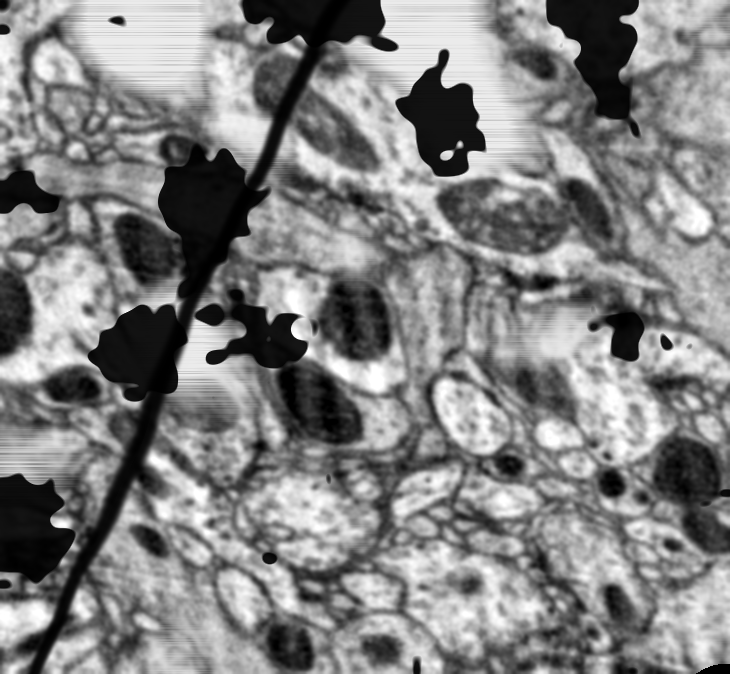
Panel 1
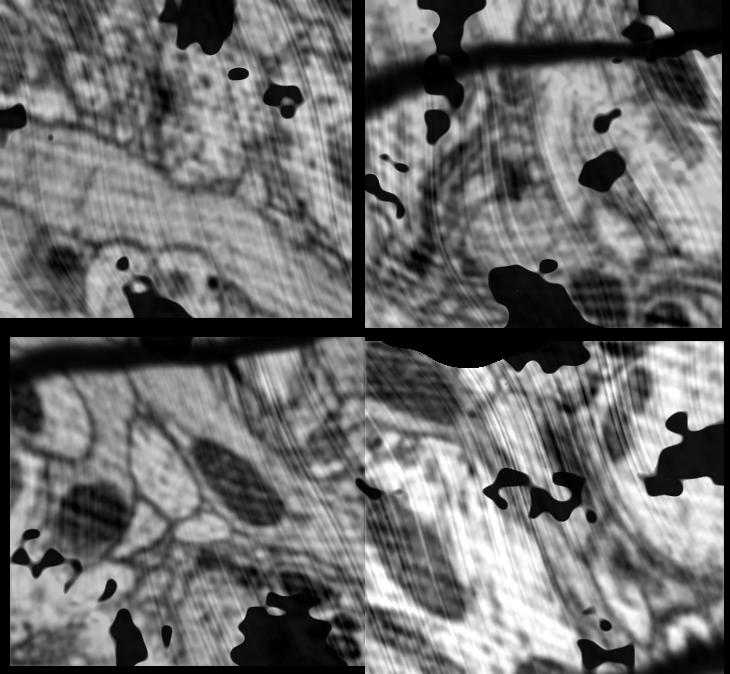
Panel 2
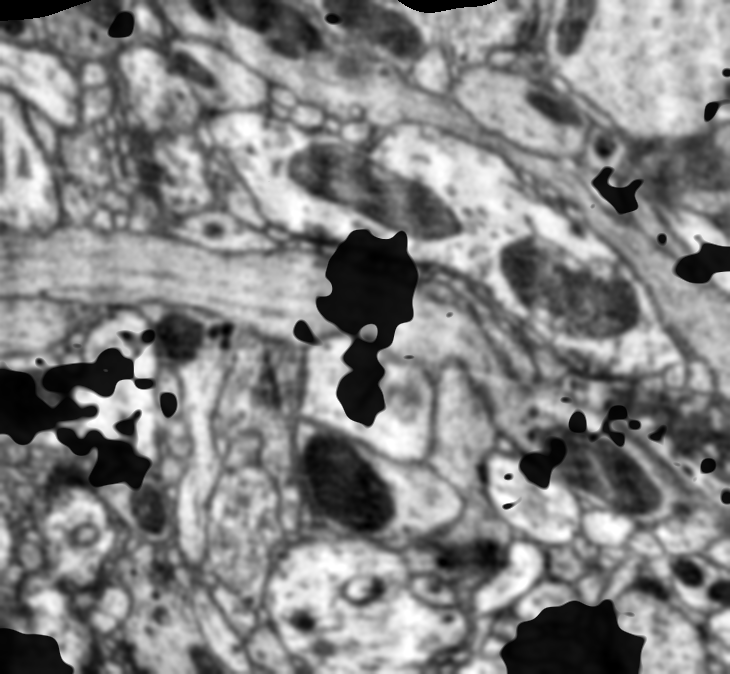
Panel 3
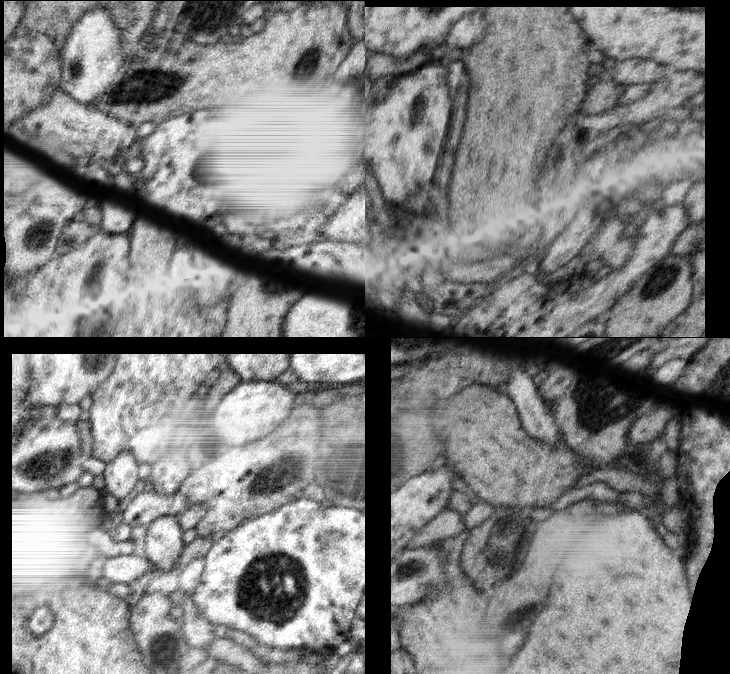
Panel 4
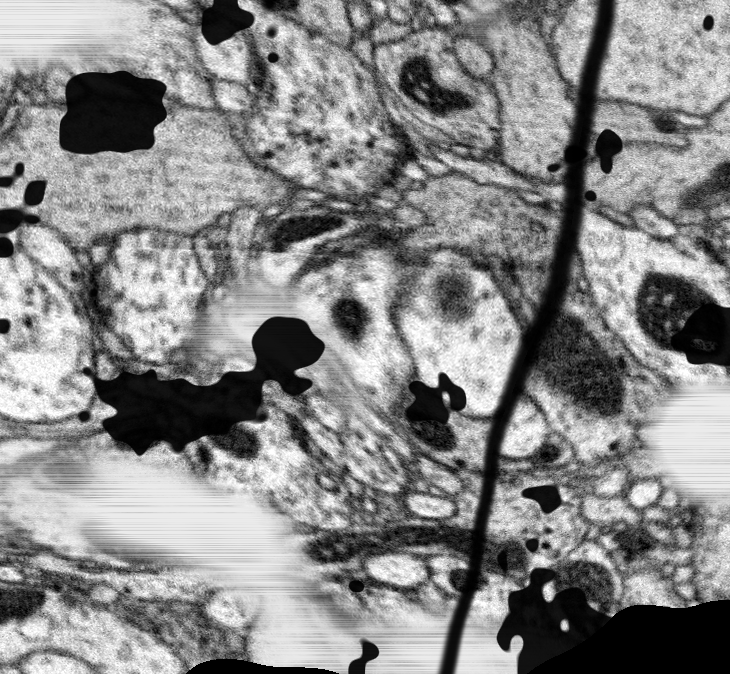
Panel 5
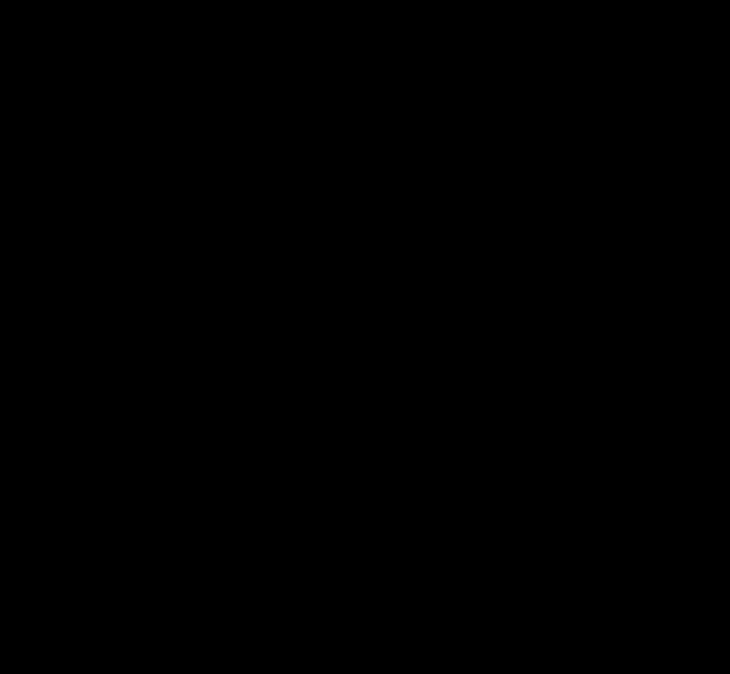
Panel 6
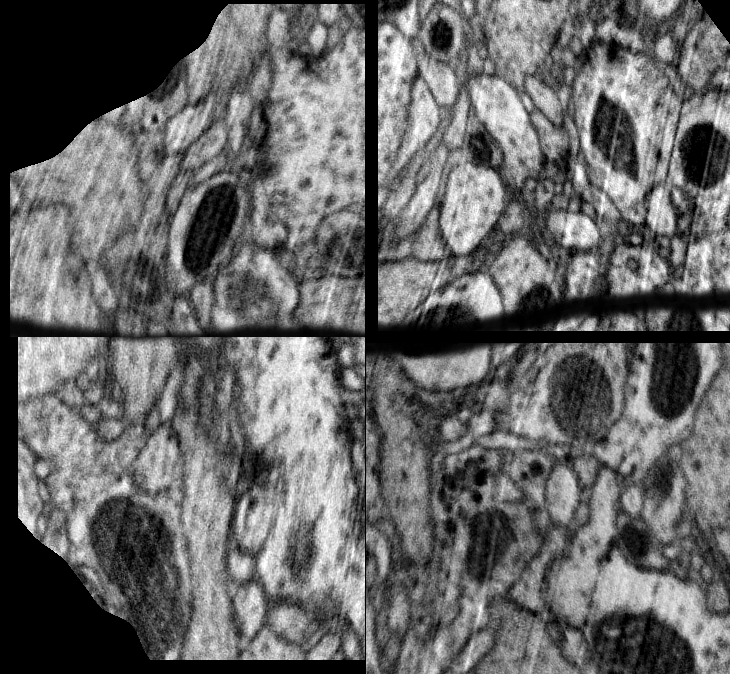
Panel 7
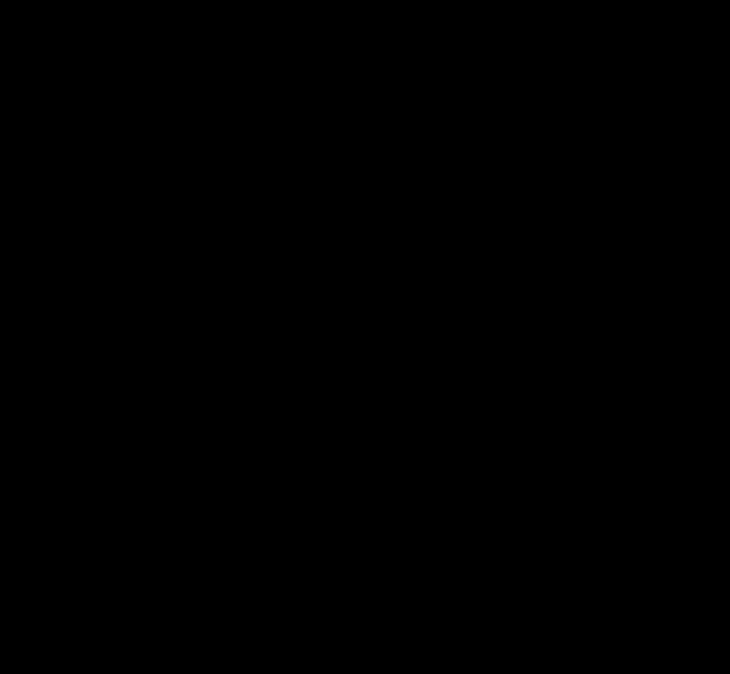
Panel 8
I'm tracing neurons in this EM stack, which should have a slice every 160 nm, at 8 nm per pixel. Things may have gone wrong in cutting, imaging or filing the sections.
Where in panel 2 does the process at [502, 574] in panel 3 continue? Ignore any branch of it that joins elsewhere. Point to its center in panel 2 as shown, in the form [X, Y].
[146, 527]

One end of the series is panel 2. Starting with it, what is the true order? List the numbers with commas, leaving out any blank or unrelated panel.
2, 3, 1, 7, 4, 5

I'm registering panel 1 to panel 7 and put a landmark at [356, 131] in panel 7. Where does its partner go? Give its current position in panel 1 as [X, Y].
[595, 382]

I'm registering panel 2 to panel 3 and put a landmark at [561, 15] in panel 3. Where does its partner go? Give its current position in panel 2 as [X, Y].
[612, 401]

